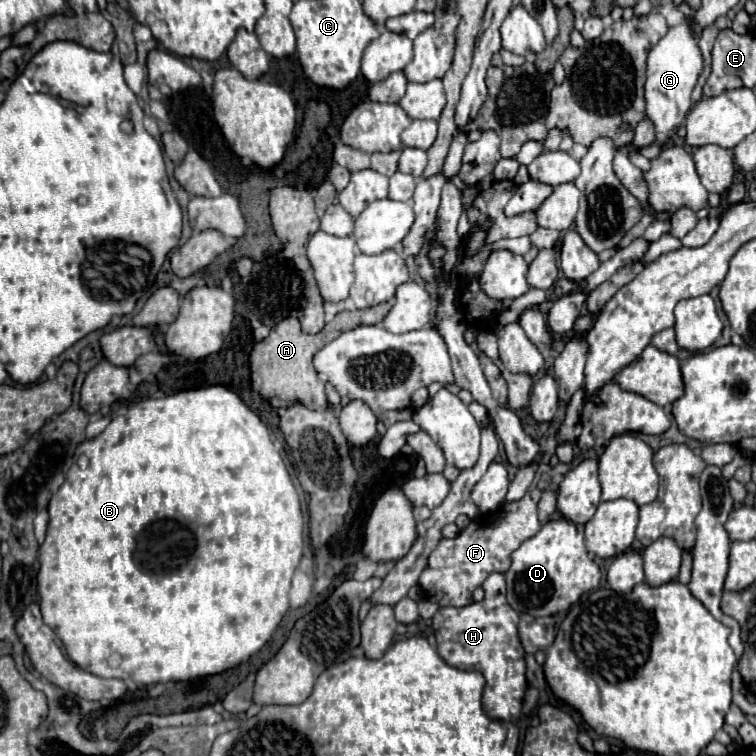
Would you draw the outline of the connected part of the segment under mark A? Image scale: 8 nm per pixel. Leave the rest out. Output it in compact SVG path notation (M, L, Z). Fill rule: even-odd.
M382 302L378 306L366 308L366 310L354 310L354 312L342 312L332 322L324 326L318 334L304 334L300 330L300 324L296 318L284 318L278 322L268 338L262 342L256 342L250 352L250 372L252 372L252 388L266 400L278 398L286 402L300 402L308 408L316 408L316 390L318 390L318 376L312 366L314 354L324 348L328 342L332 342L336 336L340 336L346 330L358 328L362 324L380 324L384 316L390 312L390 304Z

